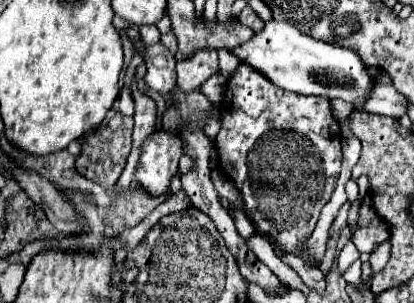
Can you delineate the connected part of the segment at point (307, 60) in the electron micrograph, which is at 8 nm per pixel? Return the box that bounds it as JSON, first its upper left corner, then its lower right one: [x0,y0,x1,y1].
[231,21,375,105]

